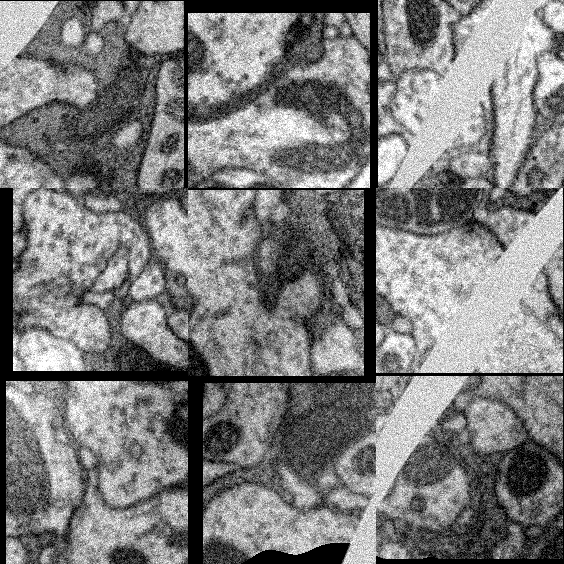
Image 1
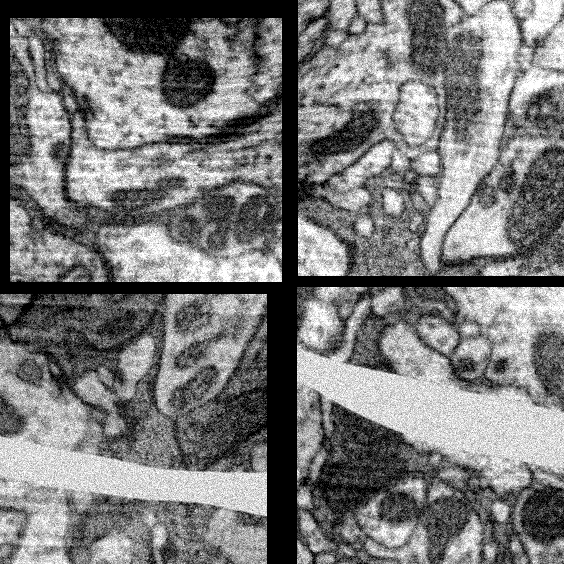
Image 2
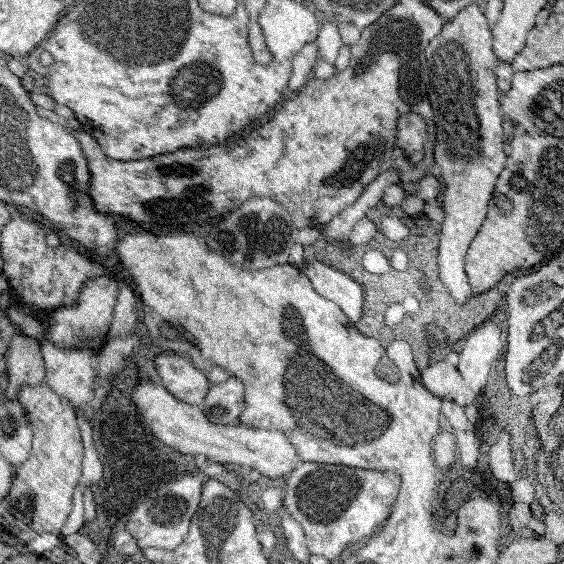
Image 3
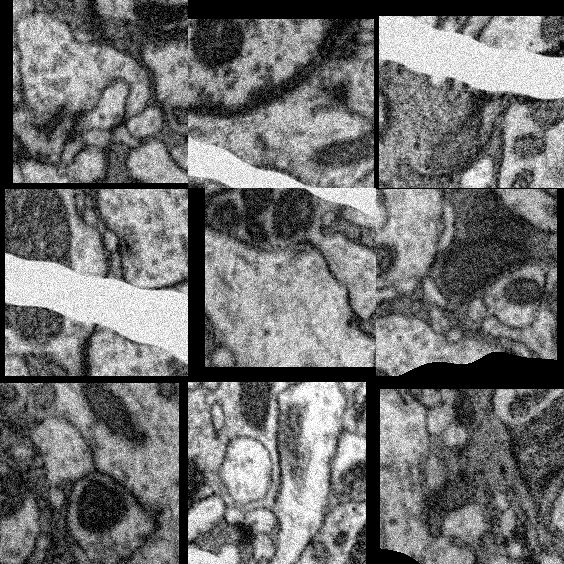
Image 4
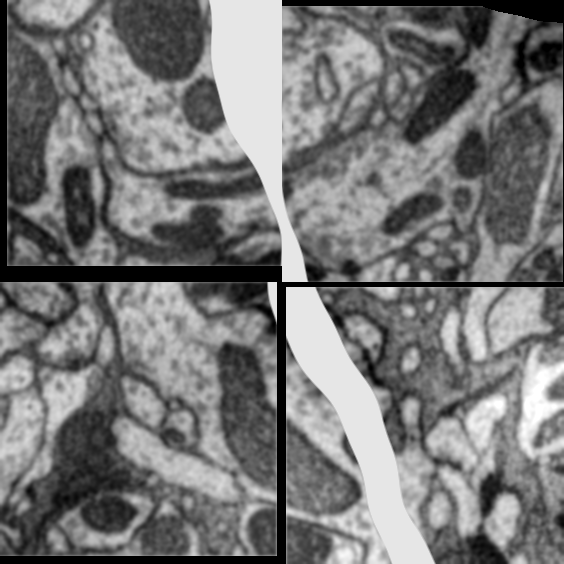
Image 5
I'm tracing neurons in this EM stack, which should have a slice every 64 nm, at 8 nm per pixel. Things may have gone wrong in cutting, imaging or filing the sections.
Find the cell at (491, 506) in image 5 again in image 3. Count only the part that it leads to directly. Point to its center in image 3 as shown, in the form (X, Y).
(500, 457)

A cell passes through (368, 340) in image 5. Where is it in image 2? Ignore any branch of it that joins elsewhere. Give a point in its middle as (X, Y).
(329, 259)

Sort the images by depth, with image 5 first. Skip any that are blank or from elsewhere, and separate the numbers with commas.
5, 3, 2, 4, 1

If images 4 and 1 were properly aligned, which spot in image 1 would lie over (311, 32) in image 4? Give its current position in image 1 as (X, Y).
(273, 37)

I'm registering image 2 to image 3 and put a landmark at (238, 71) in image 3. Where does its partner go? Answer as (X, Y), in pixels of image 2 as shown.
(233, 74)

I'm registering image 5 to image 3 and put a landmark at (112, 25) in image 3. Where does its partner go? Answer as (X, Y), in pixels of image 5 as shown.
(139, 23)

